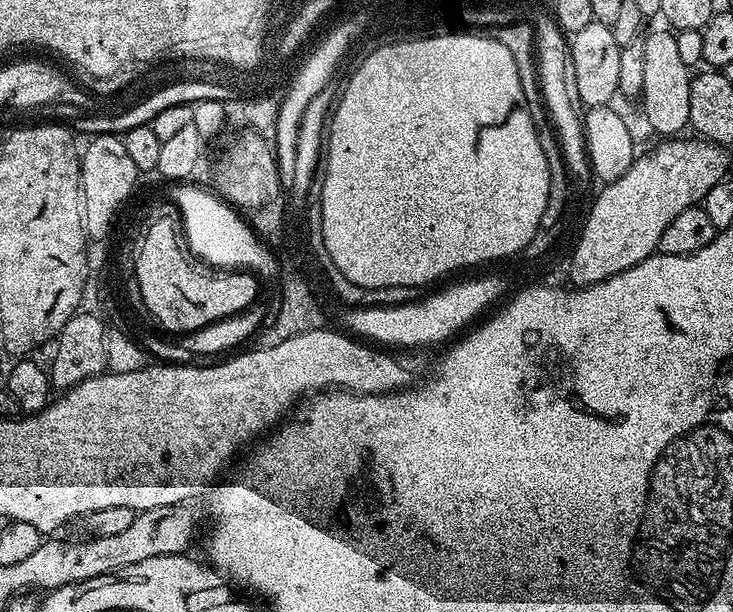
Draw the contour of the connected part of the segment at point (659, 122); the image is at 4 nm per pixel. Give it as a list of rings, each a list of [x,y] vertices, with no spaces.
[[[671,31],[652,32],[643,37],[645,49],[643,51],[643,93],[644,116],[648,124],[657,132],[657,137],[672,138],[683,128],[689,127],[690,118],[690,86],[692,76],[686,62],[678,51],[678,42]]]

